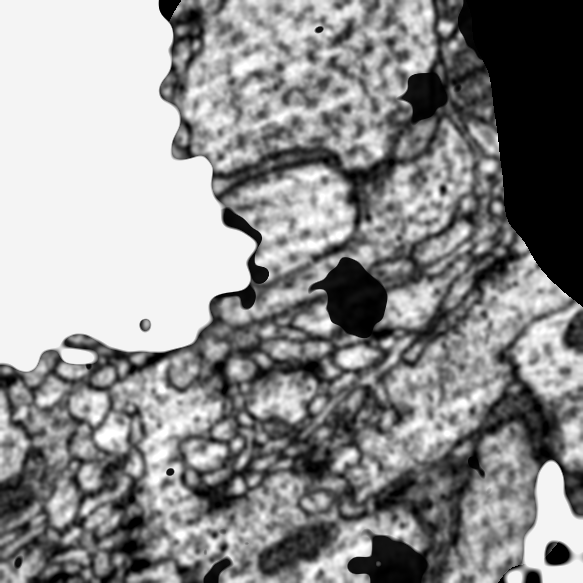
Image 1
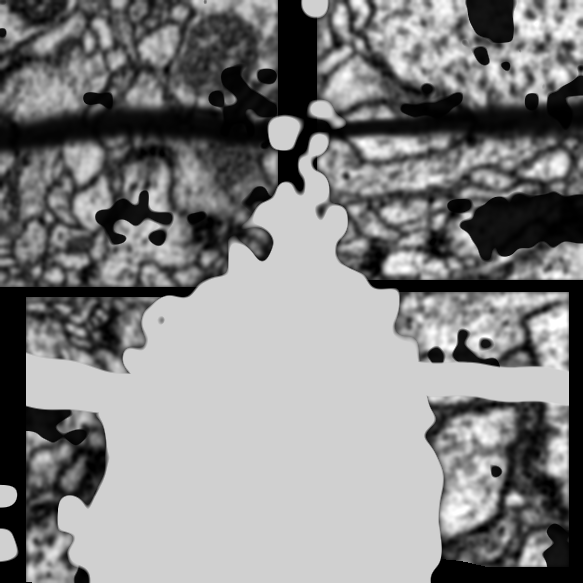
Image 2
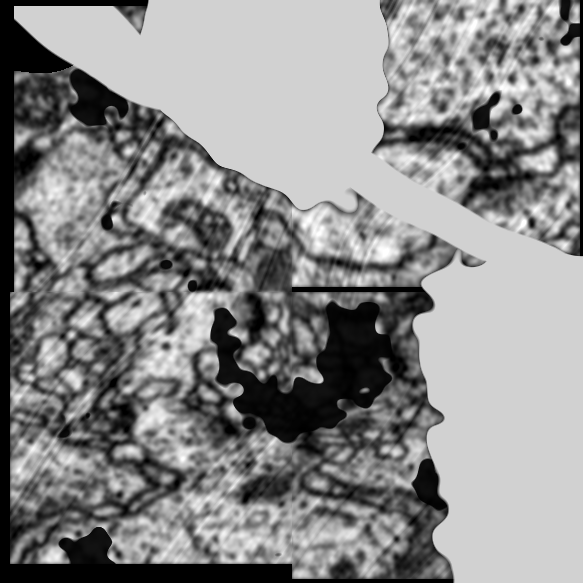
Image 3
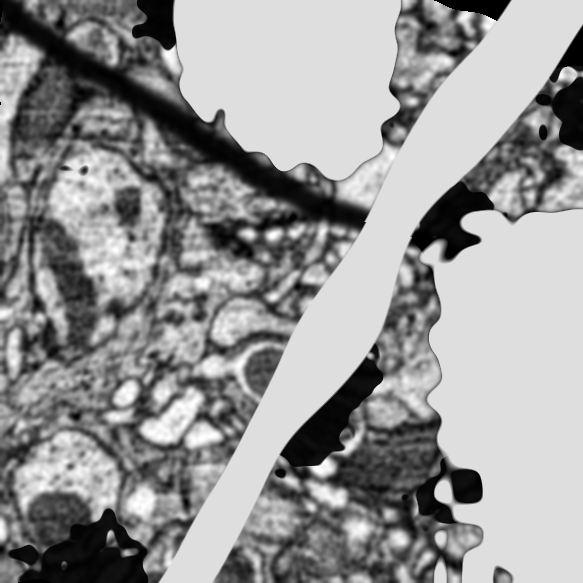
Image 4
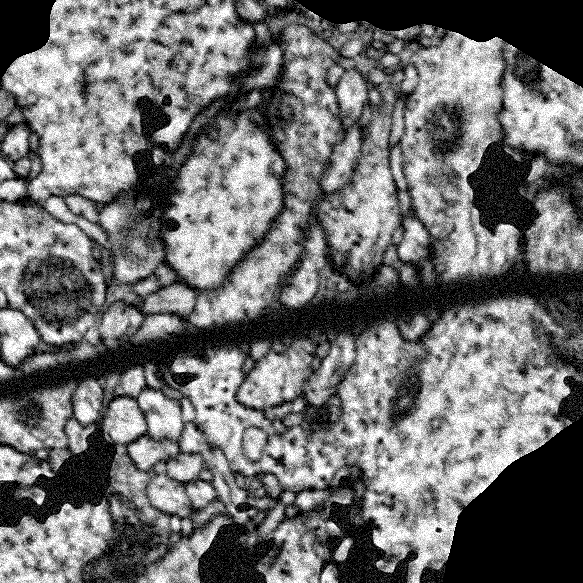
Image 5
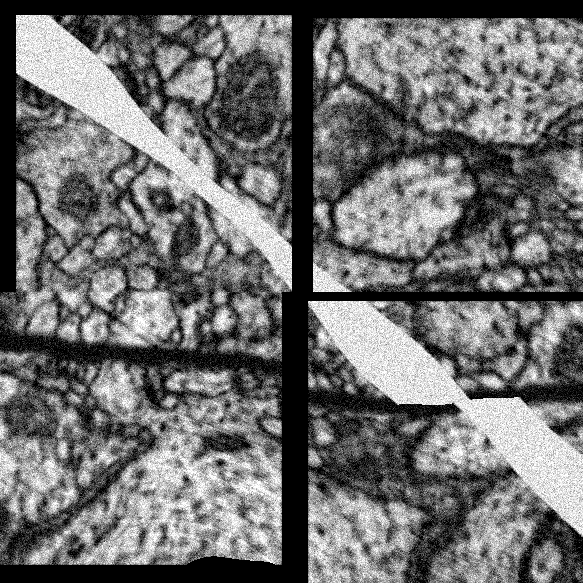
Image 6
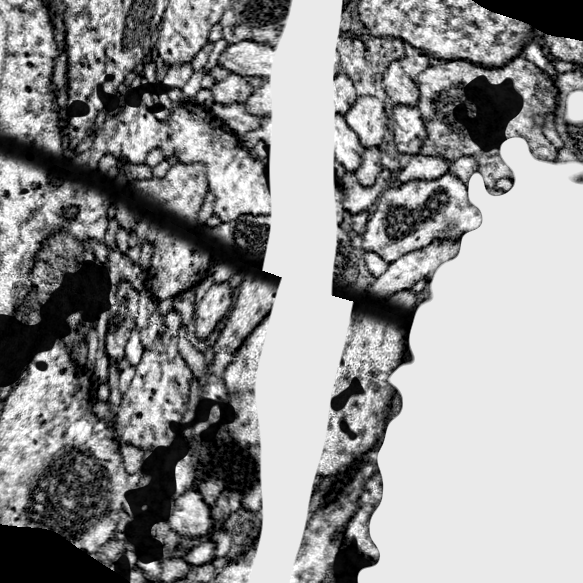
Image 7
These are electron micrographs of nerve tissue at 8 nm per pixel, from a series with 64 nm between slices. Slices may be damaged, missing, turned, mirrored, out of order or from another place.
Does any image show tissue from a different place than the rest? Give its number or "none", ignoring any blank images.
4

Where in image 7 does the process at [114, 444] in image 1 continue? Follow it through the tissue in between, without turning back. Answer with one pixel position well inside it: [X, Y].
[343, 144]

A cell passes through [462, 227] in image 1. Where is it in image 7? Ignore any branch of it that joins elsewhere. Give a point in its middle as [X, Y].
[190, 519]

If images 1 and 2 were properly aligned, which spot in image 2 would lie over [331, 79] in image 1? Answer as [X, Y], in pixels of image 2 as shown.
[505, 52]

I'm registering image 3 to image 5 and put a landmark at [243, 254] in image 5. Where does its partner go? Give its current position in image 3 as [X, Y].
[335, 254]

